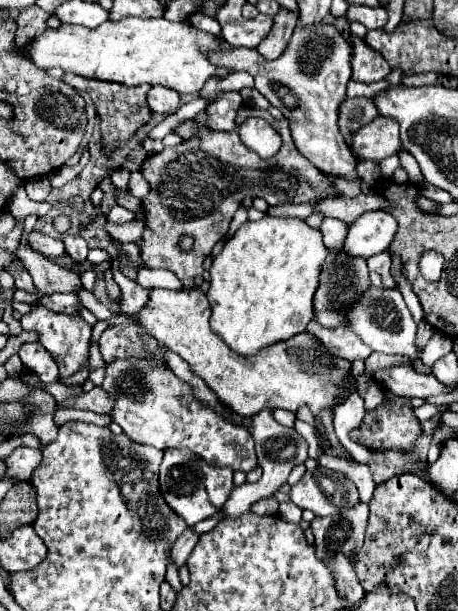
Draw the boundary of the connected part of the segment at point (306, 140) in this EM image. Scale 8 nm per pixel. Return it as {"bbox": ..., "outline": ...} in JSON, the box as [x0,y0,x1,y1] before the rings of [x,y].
{"bbox":[211,22,357,180],"outline":[[[321,22],[311,28],[297,26],[285,52],[275,60],[265,60],[255,50],[233,48],[223,42],[221,50],[211,54],[211,62],[233,70],[245,70],[253,76],[254,87],[291,122],[291,134],[297,150],[319,172],[333,178],[357,180],[357,160],[343,144],[343,136],[339,136],[337,126],[337,110],[345,100],[345,88],[351,78],[351,54],[353,50],[349,42],[333,26]]]}

